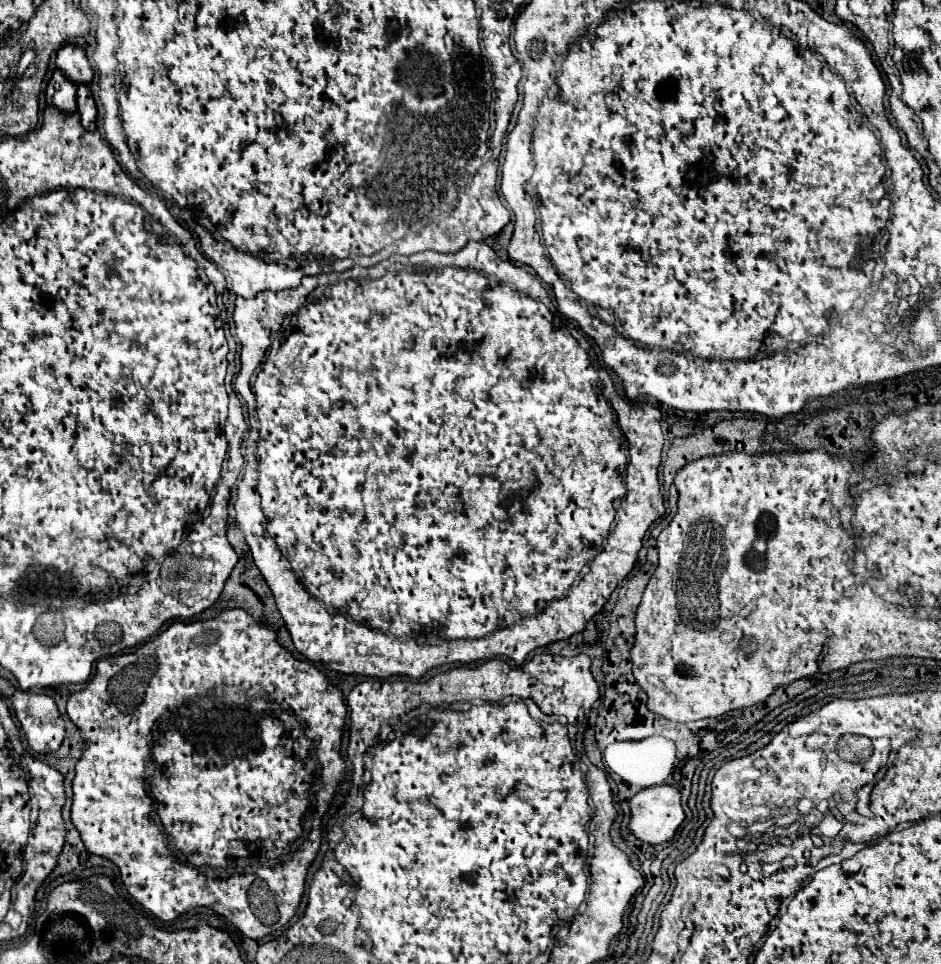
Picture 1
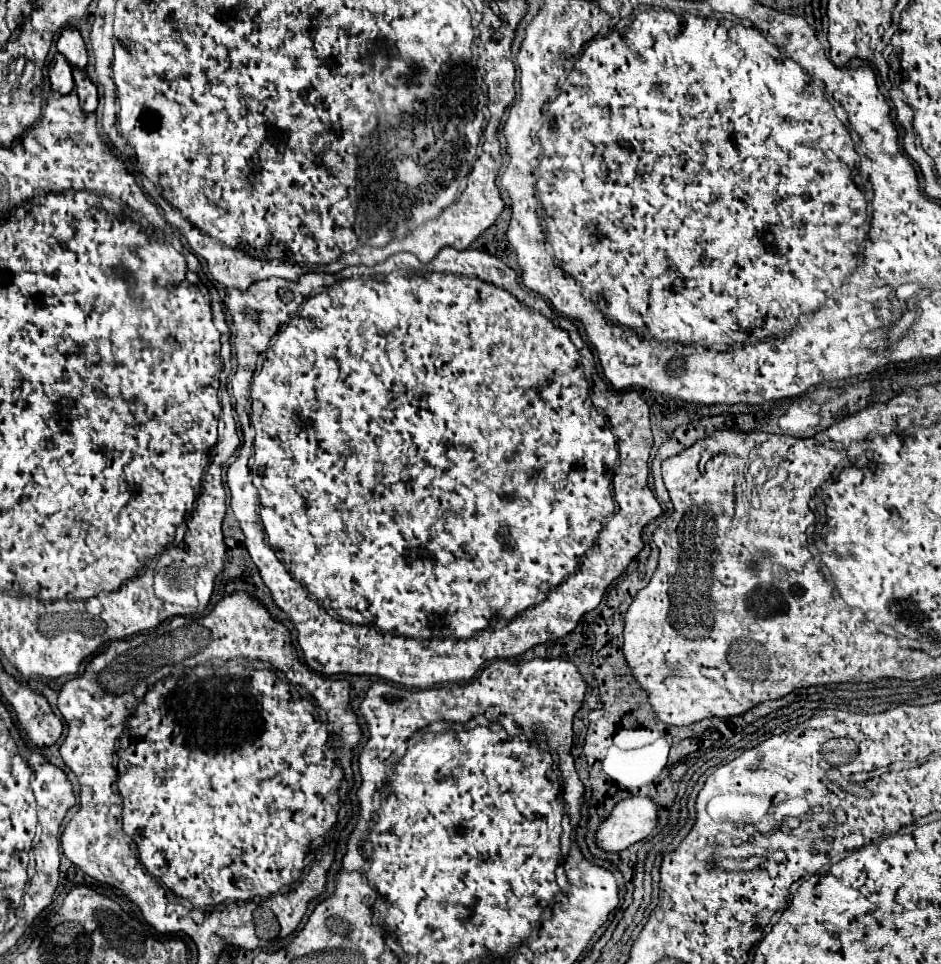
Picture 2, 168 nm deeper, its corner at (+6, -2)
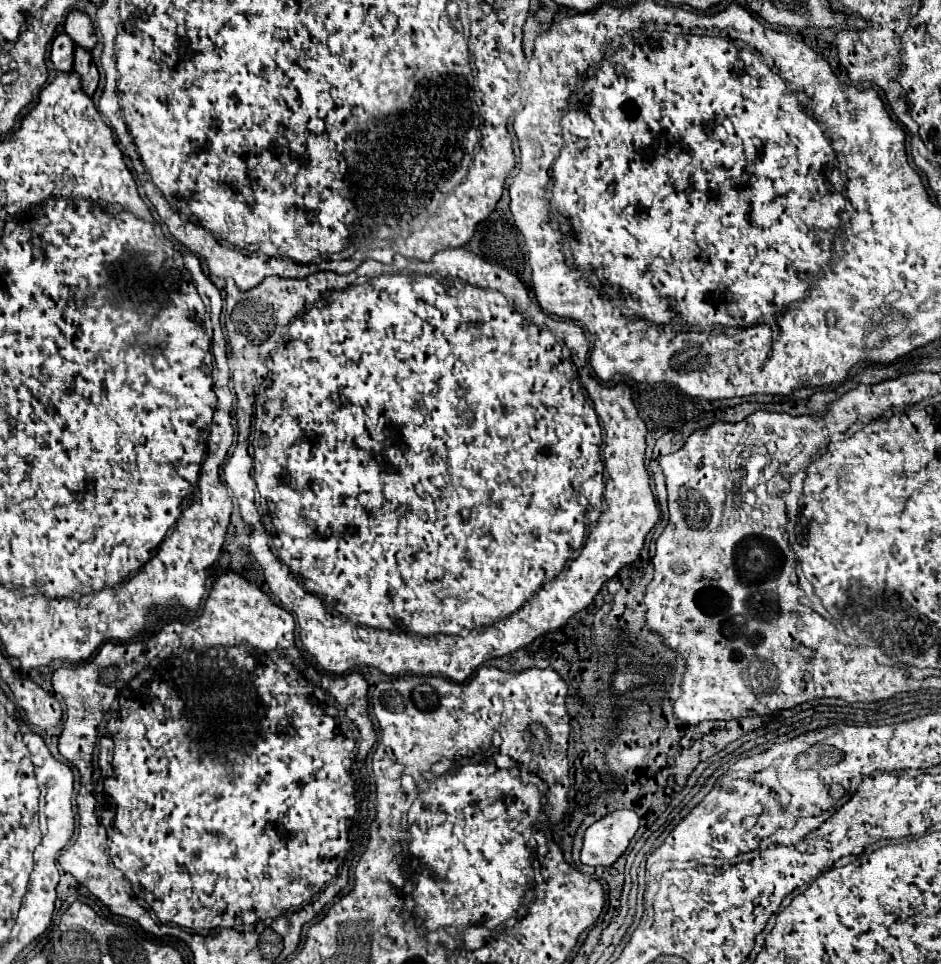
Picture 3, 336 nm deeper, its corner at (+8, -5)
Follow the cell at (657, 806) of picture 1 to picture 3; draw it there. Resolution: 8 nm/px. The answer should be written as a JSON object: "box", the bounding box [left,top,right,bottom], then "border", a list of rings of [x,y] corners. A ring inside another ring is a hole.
{"box":[581,810,639,866],"border":[[[615,810],[585,832],[581,862],[589,866],[611,866],[629,846],[639,828],[639,816],[633,810]]]}

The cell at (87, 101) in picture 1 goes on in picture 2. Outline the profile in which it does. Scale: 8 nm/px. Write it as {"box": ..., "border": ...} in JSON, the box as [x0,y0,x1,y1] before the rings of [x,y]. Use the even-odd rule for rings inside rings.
{"box":[73,69,97,113],"border":[[[73,69],[73,79],[75,79],[75,91],[79,95],[83,111],[91,113],[97,109],[97,87],[91,83],[87,73],[83,69]]]}

